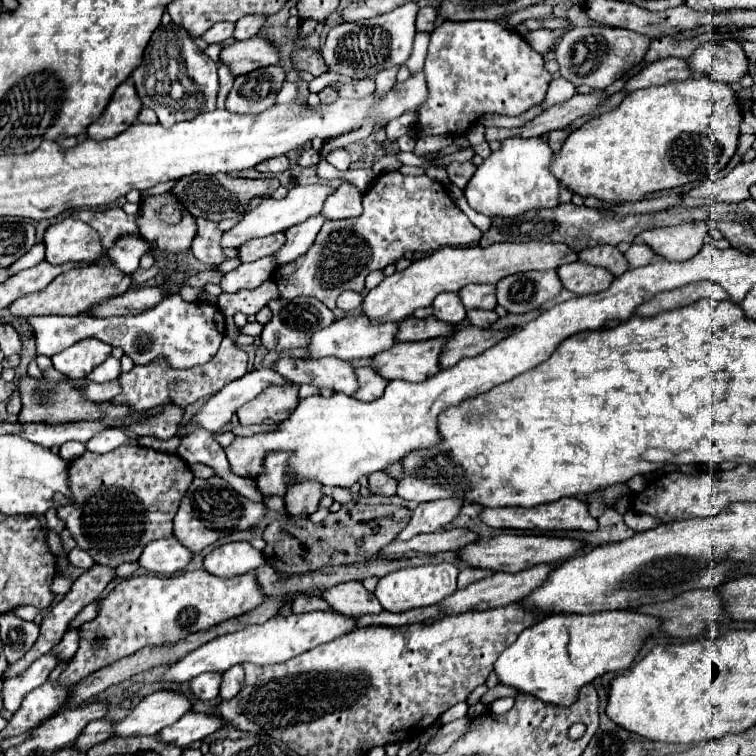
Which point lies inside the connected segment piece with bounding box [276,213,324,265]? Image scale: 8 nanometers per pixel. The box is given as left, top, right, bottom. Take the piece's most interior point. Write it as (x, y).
(298, 238)

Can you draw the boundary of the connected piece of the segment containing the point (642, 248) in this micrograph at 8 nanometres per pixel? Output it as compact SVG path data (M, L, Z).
M632 243L630 249L624 253L624 257L628 259L630 267L642 267L642 265L652 263L656 253L650 247L646 247L644 243Z

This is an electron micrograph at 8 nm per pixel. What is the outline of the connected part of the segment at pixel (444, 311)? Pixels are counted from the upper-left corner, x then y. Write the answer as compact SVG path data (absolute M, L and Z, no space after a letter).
M440 293L434 303L434 317L446 323L460 323L466 317L466 309L458 297L458 293Z

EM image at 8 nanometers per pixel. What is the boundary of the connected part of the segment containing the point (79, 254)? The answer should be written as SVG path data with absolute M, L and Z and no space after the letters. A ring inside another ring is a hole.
M72 217L50 225L44 233L46 261L62 265L66 261L98 261L104 255L100 239L92 227Z

